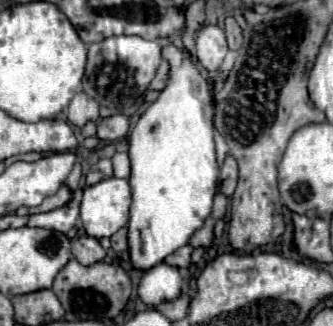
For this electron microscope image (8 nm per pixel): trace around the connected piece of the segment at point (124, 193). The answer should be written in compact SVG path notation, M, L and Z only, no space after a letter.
M108 177L96 185L84 187L84 197L80 203L80 219L86 233L96 239L112 237L118 229L126 227L130 217L130 203L132 203L132 195L130 195L130 185L126 179Z

